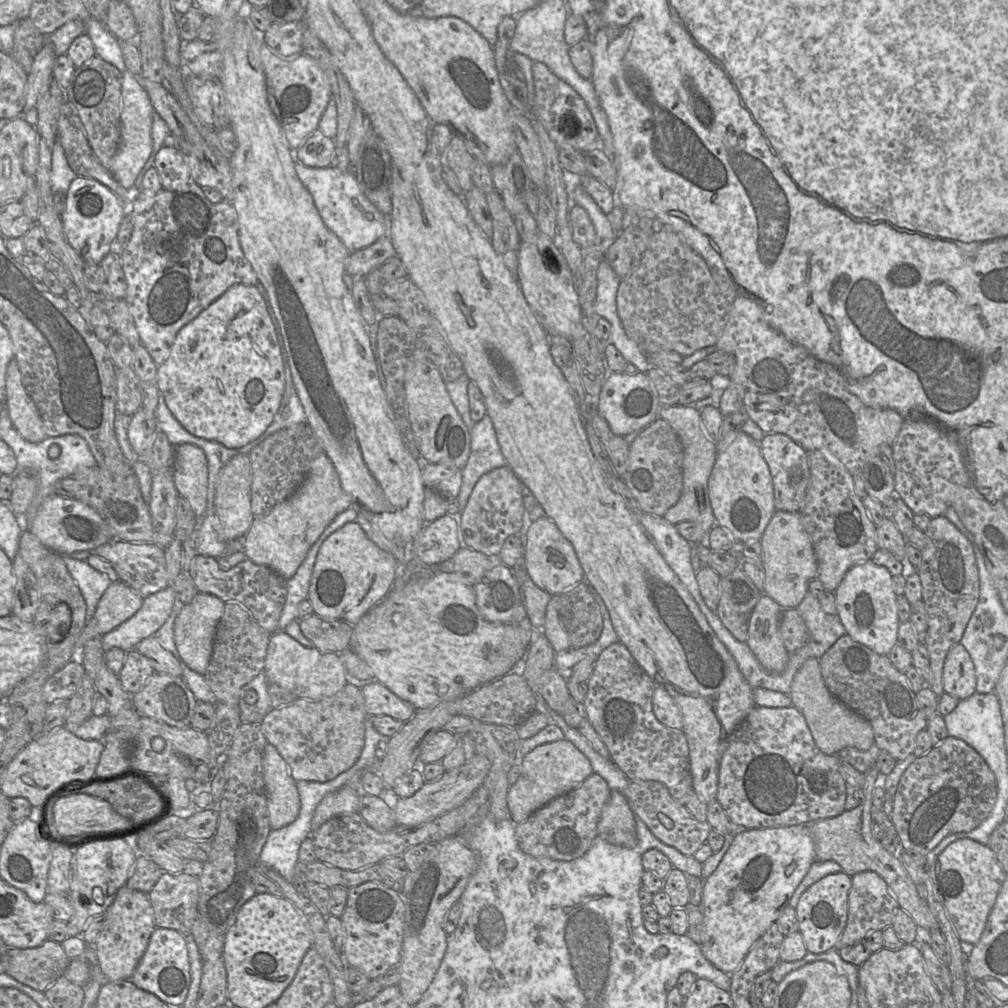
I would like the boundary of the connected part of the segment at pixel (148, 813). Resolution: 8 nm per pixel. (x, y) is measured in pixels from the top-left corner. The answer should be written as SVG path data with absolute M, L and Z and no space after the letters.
M126 774L109 783L93 784L82 794L108 802L117 814L139 823L160 814L165 807L164 800L151 783L134 774Z

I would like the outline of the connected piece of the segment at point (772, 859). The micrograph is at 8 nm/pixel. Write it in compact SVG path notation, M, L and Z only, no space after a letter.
M808 824L737 829L714 872L703 883L701 951L715 967L731 975L756 941L777 922L815 861Z

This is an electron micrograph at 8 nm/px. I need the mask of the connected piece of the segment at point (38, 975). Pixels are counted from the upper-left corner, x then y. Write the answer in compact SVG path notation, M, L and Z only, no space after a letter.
M47 939L34 948L9 948L6 973L19 982L44 992L64 974L69 960L61 943Z

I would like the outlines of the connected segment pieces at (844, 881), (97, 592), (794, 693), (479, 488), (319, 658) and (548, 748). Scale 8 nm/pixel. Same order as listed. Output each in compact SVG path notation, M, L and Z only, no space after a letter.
M840 871L821 878L801 895L795 909L799 932L802 934L808 952L821 954L834 948L846 926L850 887L851 876Z
M63 556L69 573L79 587L87 606L86 624L92 619L105 590L111 584L109 577L91 567L87 561Z
M808 658L794 675L789 696L792 706L804 716L813 740L820 751L826 755L837 755L846 747L862 751L868 750L874 743L871 724L834 697L826 687L817 658Z
M503 466L483 474L476 482L460 515L460 531L467 547L494 556L500 553L507 537L520 532L523 517L521 481L510 467Z
M284 630L274 632L269 640L263 672L267 682L291 692L297 698L323 700L338 693L349 680L344 663L337 653L306 648Z
M567 739L545 743L535 747L523 757L520 777L515 784L510 785L507 795L509 818L516 824L524 822L536 810L548 804L553 799L577 788L592 773L593 768L589 759Z

